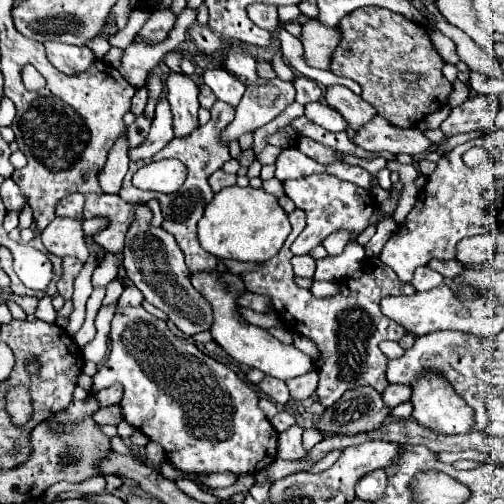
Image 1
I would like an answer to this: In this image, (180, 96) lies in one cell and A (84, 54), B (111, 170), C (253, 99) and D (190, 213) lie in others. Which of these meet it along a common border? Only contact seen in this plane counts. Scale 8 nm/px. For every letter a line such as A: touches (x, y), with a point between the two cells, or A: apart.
A: apart
B: apart
C: apart
D: touches (186, 136)

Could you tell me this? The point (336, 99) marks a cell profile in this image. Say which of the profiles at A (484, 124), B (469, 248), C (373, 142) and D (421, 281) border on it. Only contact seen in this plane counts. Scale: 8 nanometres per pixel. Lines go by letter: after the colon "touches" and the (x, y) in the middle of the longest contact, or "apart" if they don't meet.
A: apart
B: apart
C: touches (367, 122)
D: apart

